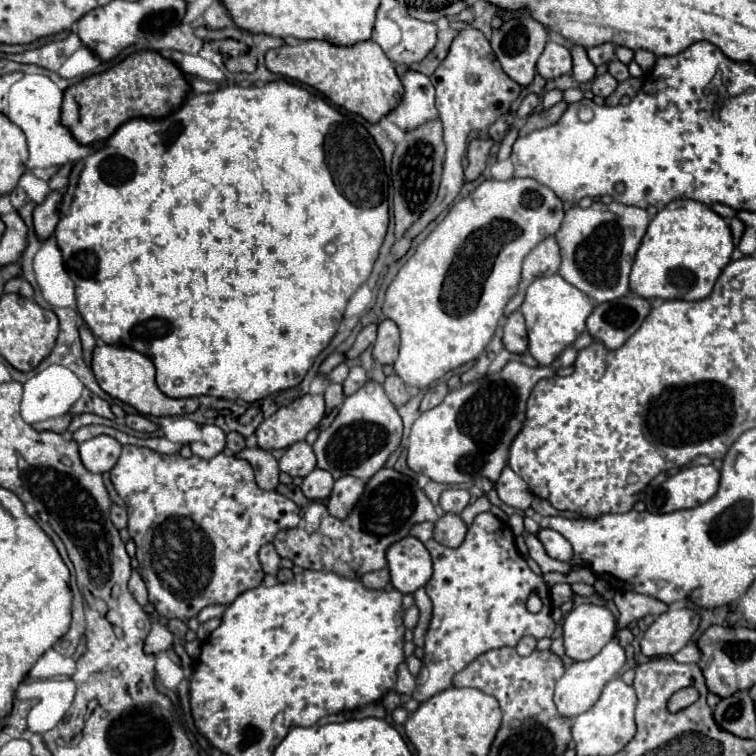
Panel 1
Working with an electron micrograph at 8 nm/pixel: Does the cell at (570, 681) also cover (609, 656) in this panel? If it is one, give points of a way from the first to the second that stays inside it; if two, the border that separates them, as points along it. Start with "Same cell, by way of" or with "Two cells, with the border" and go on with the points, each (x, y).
Same cell, by way of (573, 681), (585, 674)

